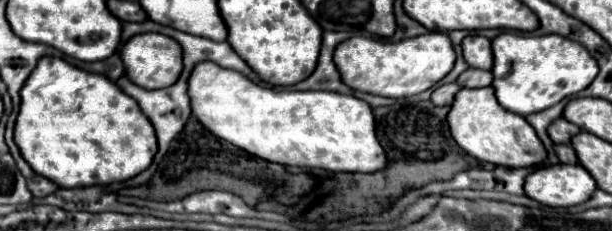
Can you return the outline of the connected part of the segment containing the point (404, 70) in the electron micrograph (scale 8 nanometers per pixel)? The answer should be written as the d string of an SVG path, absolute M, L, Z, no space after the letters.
M427 33L399 43L375 41L371 37L351 37L337 45L335 65L343 77L343 83L353 91L363 91L381 97L411 97L431 89L439 83L455 63L455 51L447 33Z

